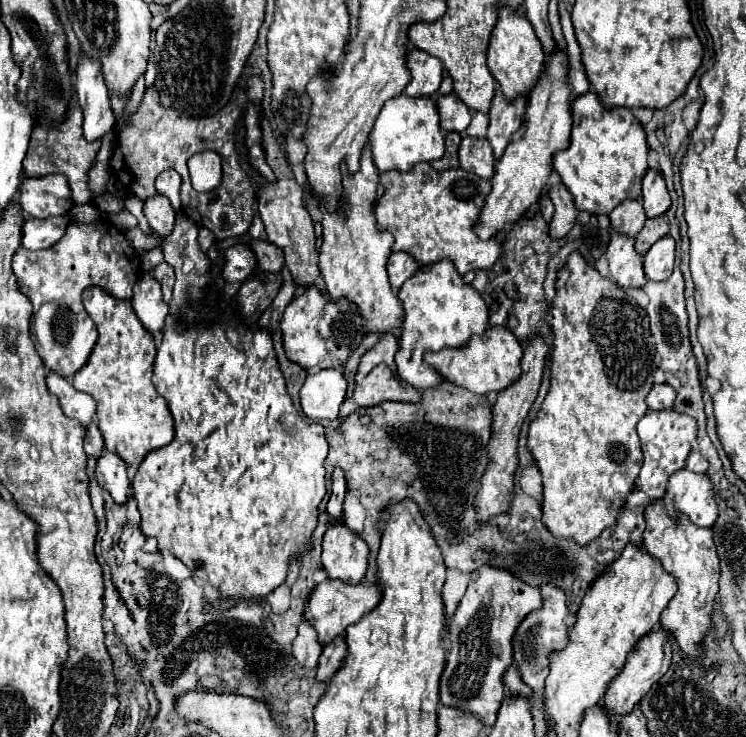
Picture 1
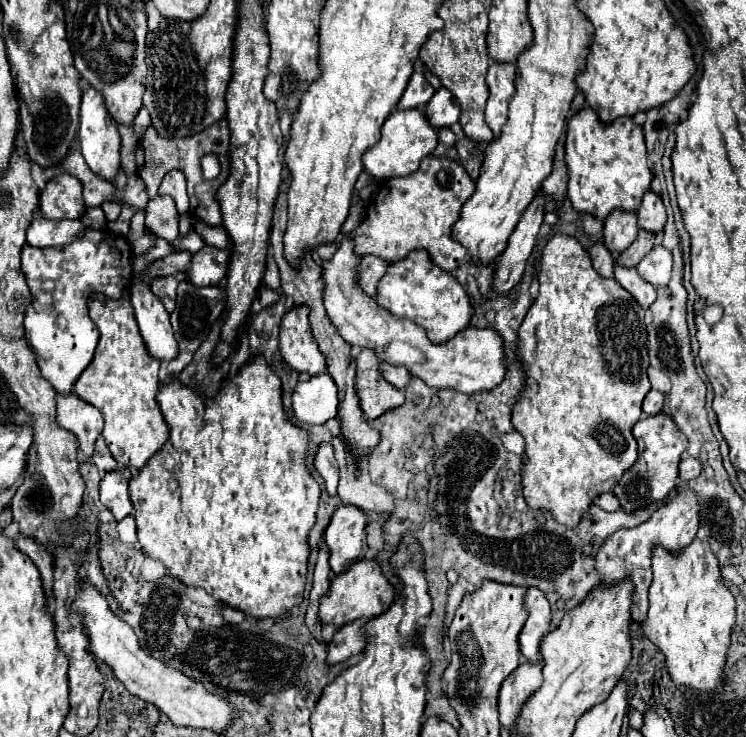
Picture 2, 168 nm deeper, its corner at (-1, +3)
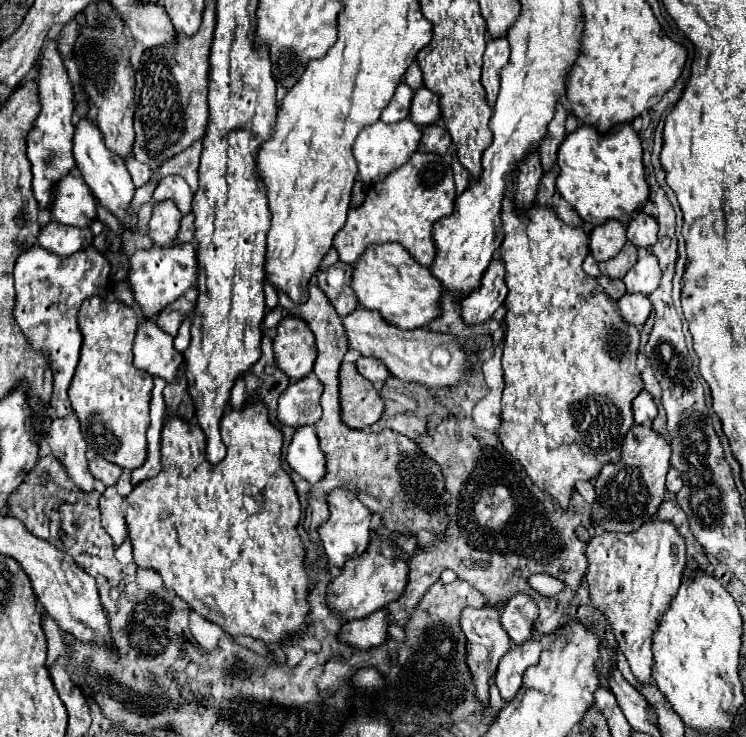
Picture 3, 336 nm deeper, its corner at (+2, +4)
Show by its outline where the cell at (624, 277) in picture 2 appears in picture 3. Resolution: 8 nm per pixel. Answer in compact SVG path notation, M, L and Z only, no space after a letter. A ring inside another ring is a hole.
M627 292L625 296L621 296L621 300L617 300L617 306L621 310L621 316L635 326L643 326L649 312L651 312L649 298L641 296L641 294L629 294Z

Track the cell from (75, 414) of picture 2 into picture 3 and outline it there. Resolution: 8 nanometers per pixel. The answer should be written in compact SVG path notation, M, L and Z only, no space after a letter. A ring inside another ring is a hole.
M69 414L65 418L53 418L51 426L47 430L47 442L53 450L53 454L67 466L67 472L71 480L81 490L93 490L93 474L87 468L87 440L81 432L81 424L77 420L77 414Z

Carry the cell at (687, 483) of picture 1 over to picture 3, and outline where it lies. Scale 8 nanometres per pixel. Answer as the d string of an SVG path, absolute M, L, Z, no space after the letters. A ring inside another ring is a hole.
M667 520L645 522L639 530L629 534L595 534L587 544L587 562L585 580L589 584L593 606L609 618L619 650L629 660L631 672L641 682L651 682L651 634L681 584L681 574L687 564L683 536L677 526Z

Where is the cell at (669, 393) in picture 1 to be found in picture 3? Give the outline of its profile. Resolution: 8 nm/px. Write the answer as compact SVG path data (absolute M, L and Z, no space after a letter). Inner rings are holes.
M641 392L633 400L633 418L635 418L635 424L651 426L655 416L657 416L657 406L653 402L653 396L649 392Z

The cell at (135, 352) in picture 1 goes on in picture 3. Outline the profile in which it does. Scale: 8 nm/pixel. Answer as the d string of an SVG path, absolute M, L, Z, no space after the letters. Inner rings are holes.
M91 296L81 304L79 326L83 334L81 360L69 386L69 400L89 448L105 460L133 470L147 458L147 428L153 378L133 366L133 338L137 328L137 312L119 302Z

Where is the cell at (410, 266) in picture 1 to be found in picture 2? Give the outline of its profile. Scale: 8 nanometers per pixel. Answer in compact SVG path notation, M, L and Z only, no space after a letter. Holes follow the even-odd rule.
M376 257L360 259L360 263L356 267L356 273L358 273L356 279L366 295L370 295L370 297L376 295L376 281L380 281L386 267L388 267L388 263L380 261L380 257L378 259Z

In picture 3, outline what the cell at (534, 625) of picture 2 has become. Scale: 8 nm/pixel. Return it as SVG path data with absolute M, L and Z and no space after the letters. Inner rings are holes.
M517 592L517 596L511 596L511 600L505 604L501 624L515 644L523 644L533 638L533 624L537 616L537 602L525 592Z

